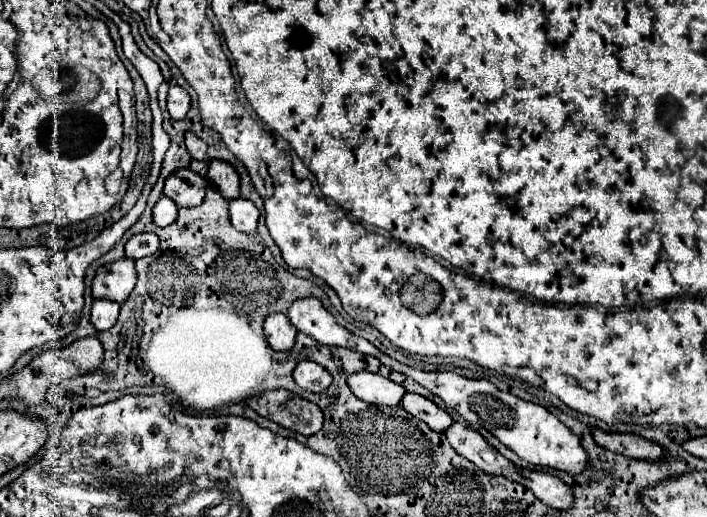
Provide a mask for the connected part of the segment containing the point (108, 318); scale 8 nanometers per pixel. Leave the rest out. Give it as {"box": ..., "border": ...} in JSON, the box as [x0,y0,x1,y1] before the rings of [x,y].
{"box":[90,300,120,332],"border":[[[94,300],[90,322],[94,324],[98,332],[110,330],[116,324],[118,314],[120,314],[120,304],[110,302],[110,300]]]}

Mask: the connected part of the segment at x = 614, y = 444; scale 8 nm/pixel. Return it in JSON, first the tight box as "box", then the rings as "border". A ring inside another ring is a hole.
{"box":[592,428,664,462],"border":[[[594,428],[592,434],[594,434],[598,446],[612,450],[616,454],[624,454],[628,458],[640,458],[640,460],[652,462],[652,460],[660,458],[660,454],[664,454],[664,448],[660,444],[650,442],[636,434],[608,434],[598,428]]]}

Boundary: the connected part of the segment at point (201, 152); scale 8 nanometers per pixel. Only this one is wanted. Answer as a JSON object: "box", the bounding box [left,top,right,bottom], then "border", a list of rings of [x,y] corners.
{"box":[186,132,208,160],"border":[[[194,132],[186,134],[186,148],[188,148],[188,152],[190,152],[192,158],[196,158],[196,160],[208,160],[208,154],[206,154],[208,146],[206,146],[206,142],[200,140]]]}

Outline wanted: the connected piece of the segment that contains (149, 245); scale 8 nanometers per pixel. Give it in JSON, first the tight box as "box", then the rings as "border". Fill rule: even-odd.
{"box":[126,232,158,260],"border":[[[152,232],[146,234],[136,234],[126,242],[126,256],[132,260],[150,256],[158,250],[158,236]]]}

